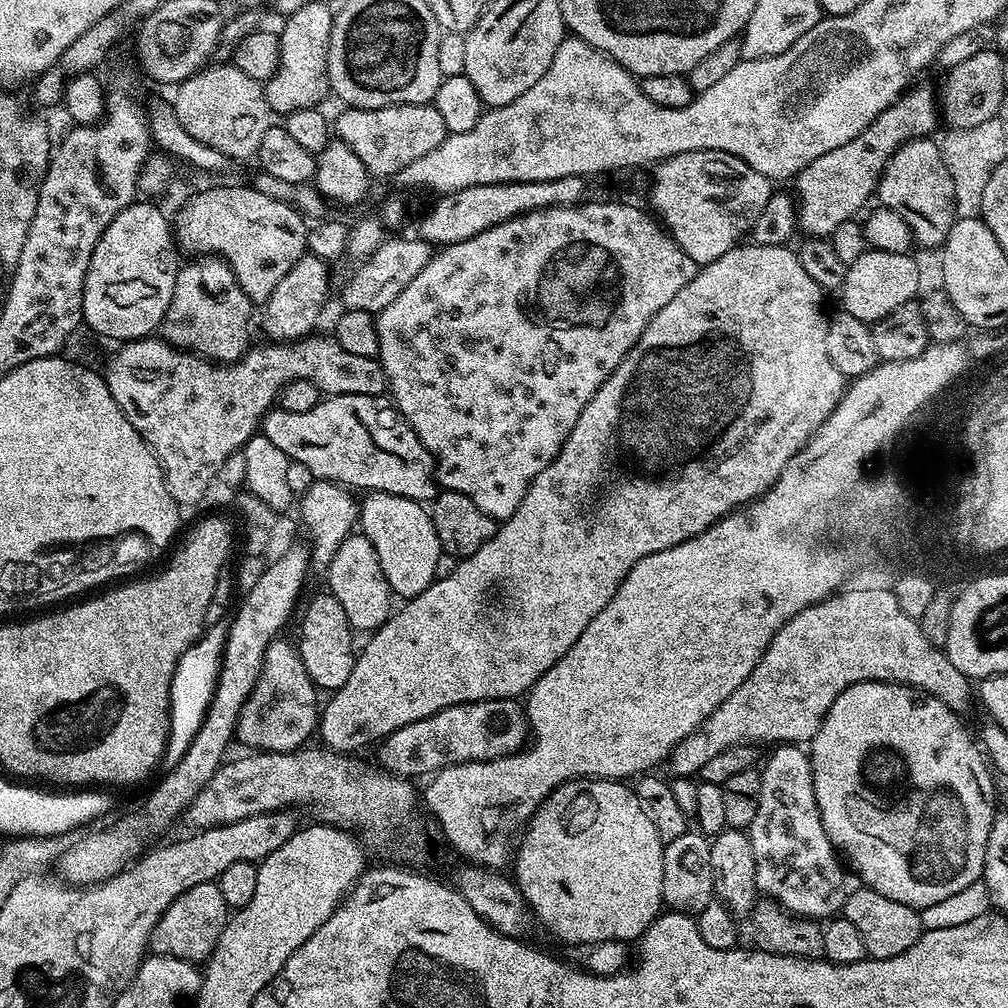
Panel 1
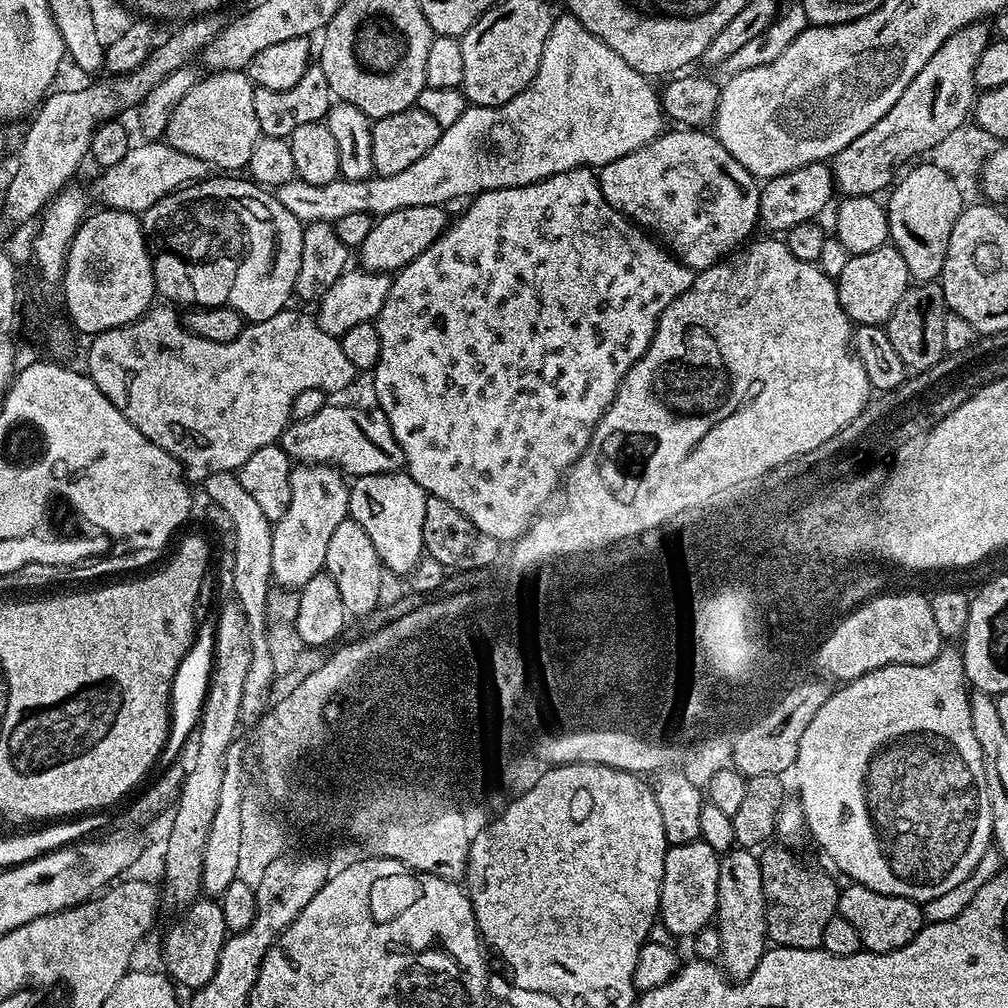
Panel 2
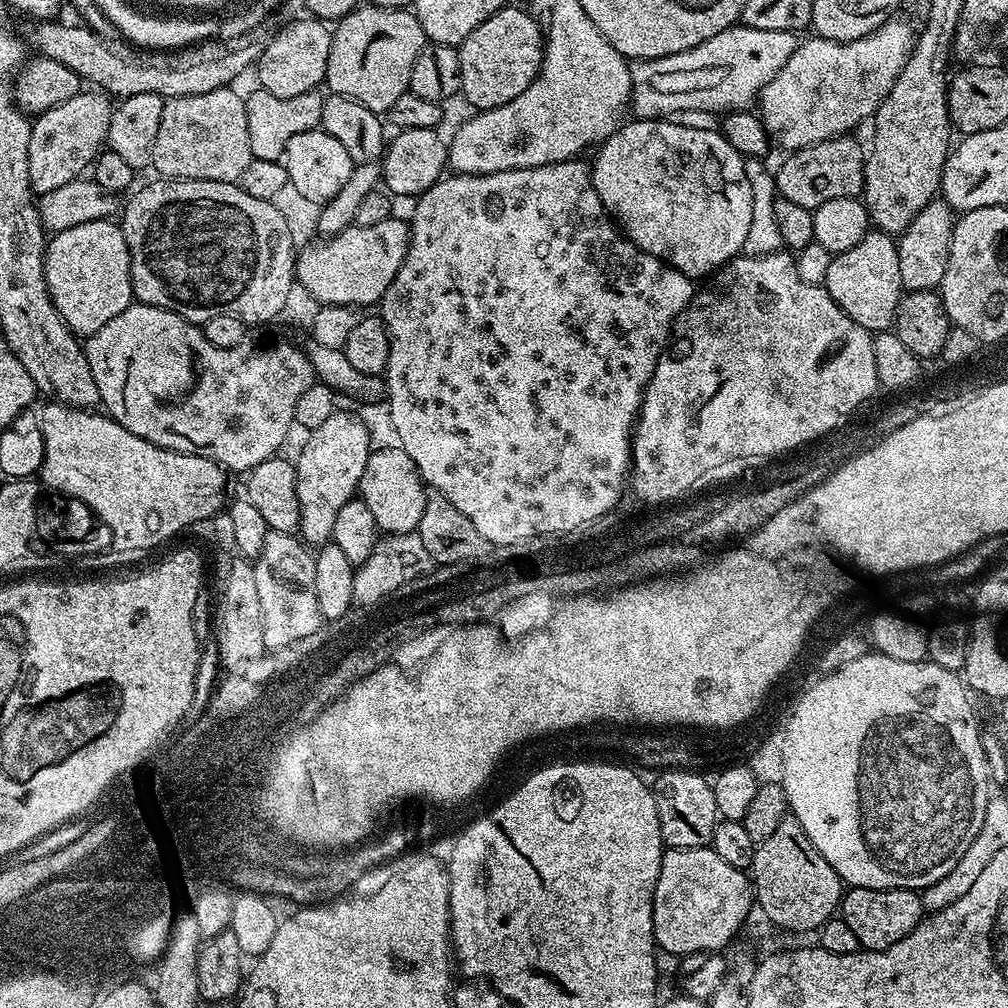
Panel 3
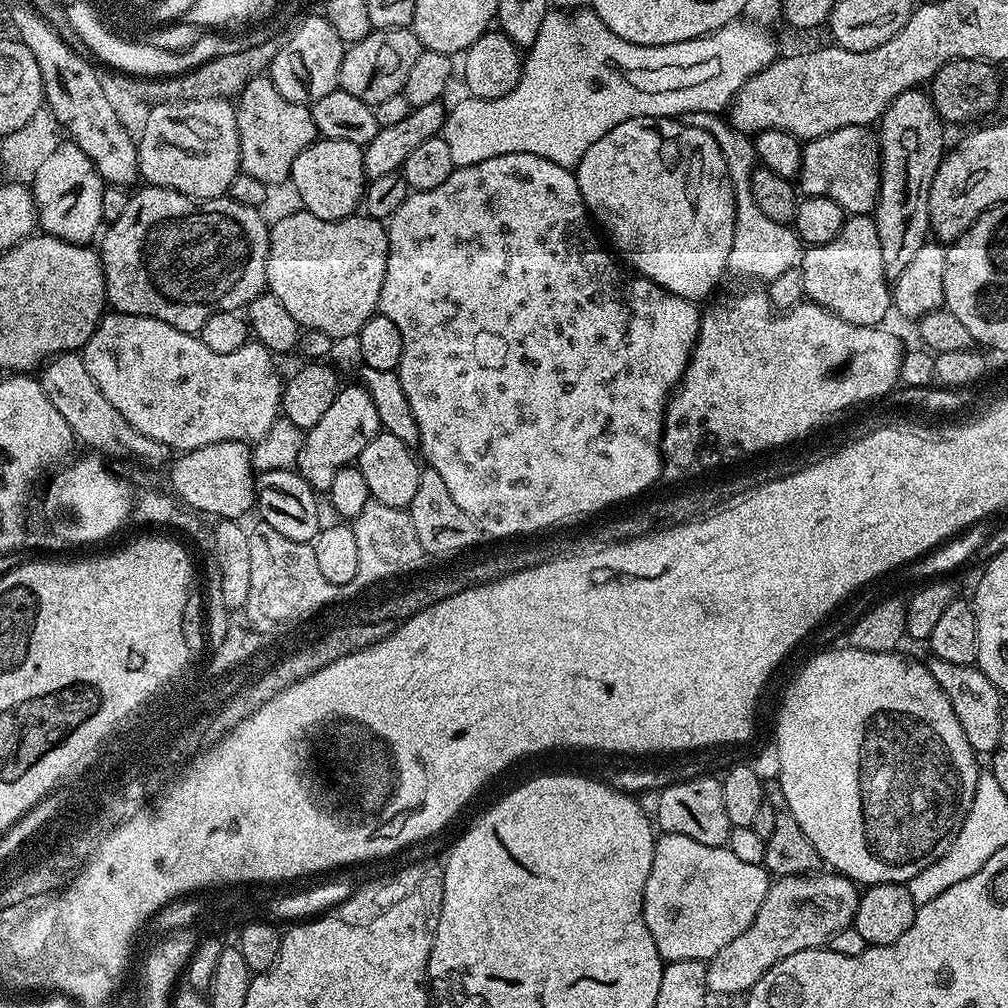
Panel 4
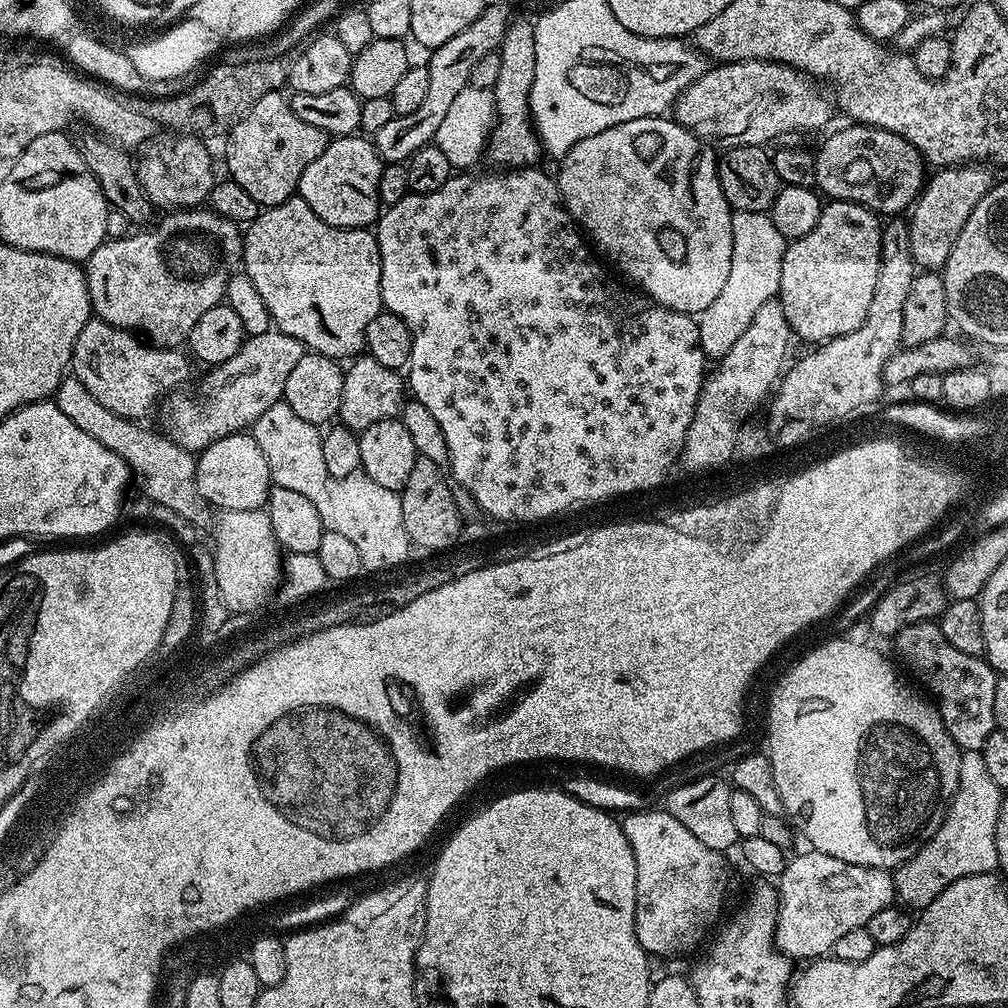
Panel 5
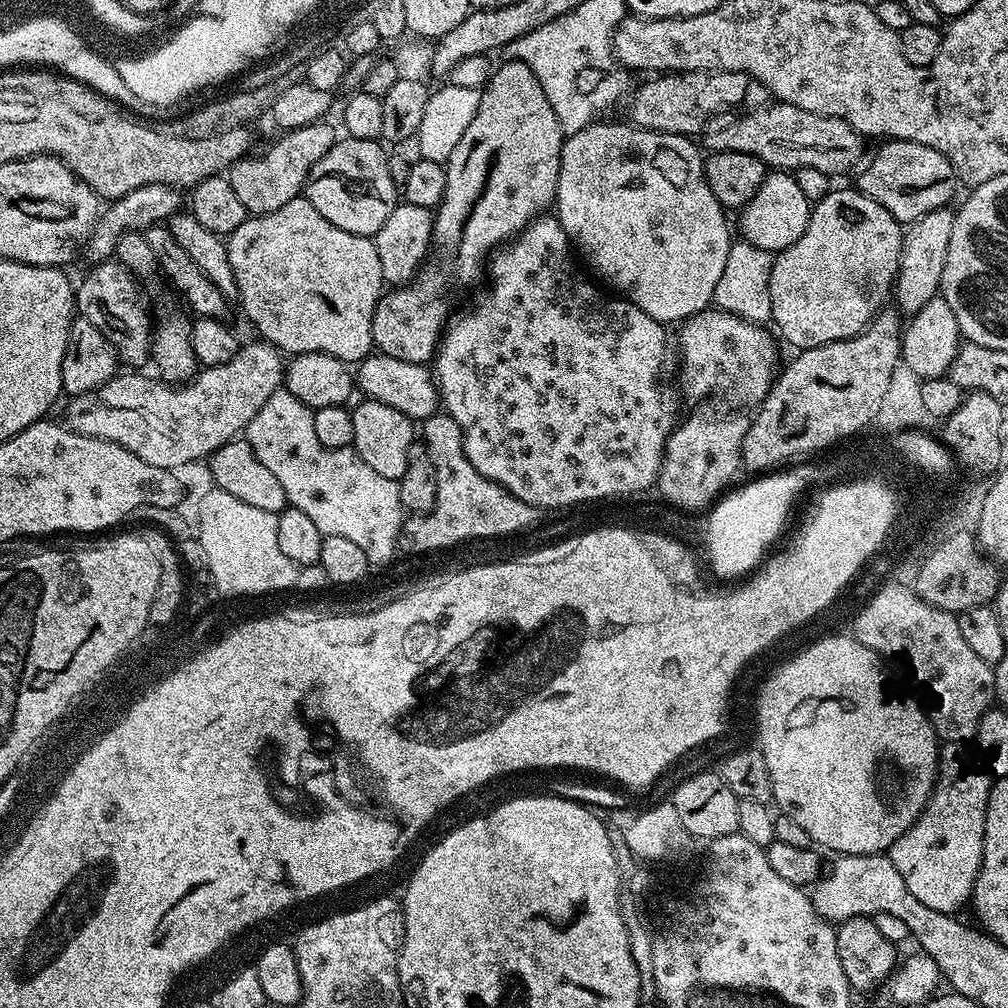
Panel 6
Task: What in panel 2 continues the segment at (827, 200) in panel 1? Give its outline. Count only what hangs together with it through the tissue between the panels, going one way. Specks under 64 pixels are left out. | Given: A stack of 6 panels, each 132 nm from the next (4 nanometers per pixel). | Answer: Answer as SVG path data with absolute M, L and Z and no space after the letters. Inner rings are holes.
M977 22L950 34L950 38L946 38L946 42L934 50L930 62L918 70L914 82L902 90L902 98L898 98L898 102L894 102L894 106L890 106L890 110L886 110L886 114L882 114L882 118L878 118L878 122L866 130L866 134L858 134L850 146L832 157L832 179L841 197L883 193L893 183L899 164L907 165L920 158L915 156L923 152L924 155L931 153L942 138L969 123L978 95L974 70L978 67L978 58L982 58L982 52L990 43L990 28L986 25Z

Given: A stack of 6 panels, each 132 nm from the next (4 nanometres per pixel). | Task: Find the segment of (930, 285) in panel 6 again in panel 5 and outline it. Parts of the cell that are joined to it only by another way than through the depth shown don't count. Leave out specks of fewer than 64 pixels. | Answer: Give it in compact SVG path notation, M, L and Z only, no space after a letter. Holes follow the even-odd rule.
M980 162L944 166L937 171L940 173L933 180L931 177L925 183L923 192L910 209L908 220L910 250L921 269L943 269L944 263L950 258L950 250L954 250L954 242L958 242L958 234L962 234L962 226L966 226L966 218L970 218L976 203L993 186L991 170L991 167Z

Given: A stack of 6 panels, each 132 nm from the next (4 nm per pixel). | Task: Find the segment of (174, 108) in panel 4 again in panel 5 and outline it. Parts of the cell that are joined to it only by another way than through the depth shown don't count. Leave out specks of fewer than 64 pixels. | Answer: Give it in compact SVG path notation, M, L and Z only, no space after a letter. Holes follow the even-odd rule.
M157 134L143 145L145 156L138 160L136 173L140 175L142 190L146 190L146 198L160 210L179 210L182 208L199 208L207 201L210 190L215 186L218 173L212 169L212 156L203 139L199 136L185 134Z

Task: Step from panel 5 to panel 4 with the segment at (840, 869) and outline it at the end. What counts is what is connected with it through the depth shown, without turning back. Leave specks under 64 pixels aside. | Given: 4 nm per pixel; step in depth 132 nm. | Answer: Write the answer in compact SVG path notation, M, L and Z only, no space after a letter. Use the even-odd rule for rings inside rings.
M831 870L821 871L819 874L809 874L806 876L781 876L773 879L768 885L768 893L762 902L762 910L758 910L758 914L754 918L754 922L750 922L750 926L746 930L742 930L742 934L738 934L738 938L734 938L734 942L730 942L730 946L726 946L726 950L718 950L718 954L713 960L707 961L708 970L708 991L720 996L736 996L739 994L747 994L750 989L758 983L762 978L762 974L766 974L770 970L770 966L774 966L778 962L782 962L782 958L790 958L790 954L798 954L798 950L810 950L811 948L825 947L831 941L834 934L838 934L844 928L849 927L854 918L854 914L858 910L858 902L860 901L861 889L857 887L853 881L846 876L841 876Z

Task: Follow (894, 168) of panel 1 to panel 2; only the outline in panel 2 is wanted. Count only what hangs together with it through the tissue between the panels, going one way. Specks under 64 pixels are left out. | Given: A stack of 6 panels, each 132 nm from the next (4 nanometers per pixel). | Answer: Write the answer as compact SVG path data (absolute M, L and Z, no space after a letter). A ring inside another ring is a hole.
M931 162L919 164L912 166L917 168L909 167L907 169L909 172L904 177L901 175L895 181L891 191L887 193L887 196L889 195L888 200L886 199L888 234L891 247L897 248L902 254L902 262L906 262L909 277L916 282L932 282L939 277L942 266L946 262L946 246L950 246L950 230L954 230L954 222L958 222L961 212L966 207L966 201L945 170L940 170Z

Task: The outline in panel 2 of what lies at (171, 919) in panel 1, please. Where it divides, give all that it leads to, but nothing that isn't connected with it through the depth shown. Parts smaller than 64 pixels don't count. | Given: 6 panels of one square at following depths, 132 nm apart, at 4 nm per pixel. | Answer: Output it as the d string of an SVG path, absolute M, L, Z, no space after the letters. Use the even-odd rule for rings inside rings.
M216 898L196 899L177 916L180 917L169 926L168 933L164 936L162 968L181 989L195 990L206 986L206 982L214 978L222 946L230 933L226 926L226 918L222 918L222 906Z

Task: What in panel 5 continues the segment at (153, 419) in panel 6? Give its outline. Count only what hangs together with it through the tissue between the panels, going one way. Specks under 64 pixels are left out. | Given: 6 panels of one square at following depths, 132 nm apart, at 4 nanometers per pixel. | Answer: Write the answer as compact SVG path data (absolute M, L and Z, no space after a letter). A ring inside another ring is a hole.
M275 330L247 337L242 350L238 350L230 362L222 362L205 371L208 373L193 396L184 392L188 390L177 390L164 397L158 408L159 427L174 443L193 454L203 452L224 436L251 429L270 406L283 401L286 378L290 378L294 365L304 357L305 351L298 338Z

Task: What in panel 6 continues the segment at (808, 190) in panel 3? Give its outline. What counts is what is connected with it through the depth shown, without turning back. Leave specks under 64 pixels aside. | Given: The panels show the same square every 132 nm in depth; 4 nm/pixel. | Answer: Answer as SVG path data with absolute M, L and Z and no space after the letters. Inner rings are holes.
M891 138L881 144L884 145L873 154L872 161L870 156L859 169L860 177L854 181L859 192L890 210L893 218L904 226L953 203L951 200L956 196L958 177L954 166L942 154L938 154L938 150L930 150L930 146L922 146L922 142Z

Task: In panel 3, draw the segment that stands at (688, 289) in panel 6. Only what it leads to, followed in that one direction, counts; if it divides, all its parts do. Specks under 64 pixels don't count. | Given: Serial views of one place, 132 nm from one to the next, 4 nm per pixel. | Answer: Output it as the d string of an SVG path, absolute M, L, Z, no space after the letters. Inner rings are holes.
M639 118L629 119L620 125L610 139L599 145L596 161L591 161L592 181L594 190L598 190L598 198L602 198L604 209L609 216L613 217L615 223L619 225L625 236L634 242L634 246L641 248L646 254L658 258L663 264L669 264L672 268L677 268L684 276L693 278L708 278L717 270L724 267L729 260L741 255L746 242L746 234L750 231L750 217L753 213L754 197L750 195L750 178L746 178L744 169L745 157L730 146L730 142L719 131L711 128L691 128L670 122L666 118L655 120L641 120Z

